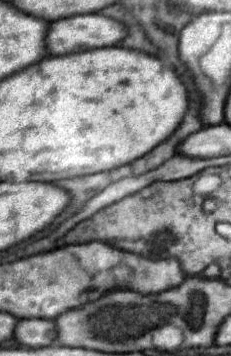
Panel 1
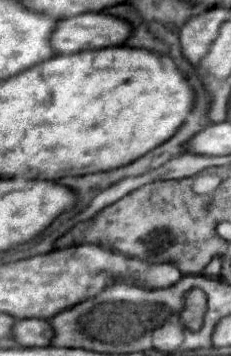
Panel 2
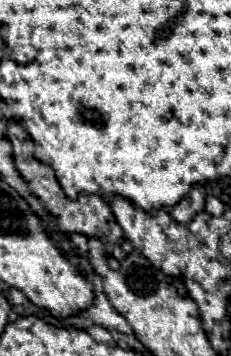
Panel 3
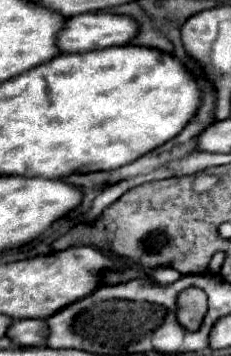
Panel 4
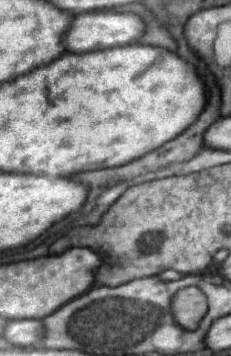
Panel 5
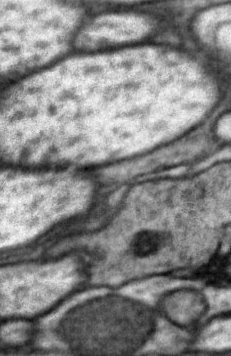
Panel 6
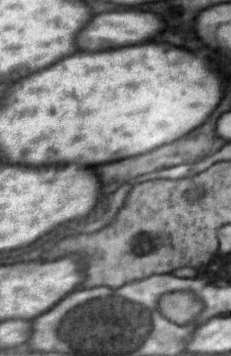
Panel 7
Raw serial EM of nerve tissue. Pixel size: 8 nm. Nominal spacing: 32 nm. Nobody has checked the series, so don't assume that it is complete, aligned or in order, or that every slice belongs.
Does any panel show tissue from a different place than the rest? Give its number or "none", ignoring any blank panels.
3

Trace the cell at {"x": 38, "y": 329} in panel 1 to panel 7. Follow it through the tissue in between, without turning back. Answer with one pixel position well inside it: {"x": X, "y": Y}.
{"x": 11, "y": 334}

